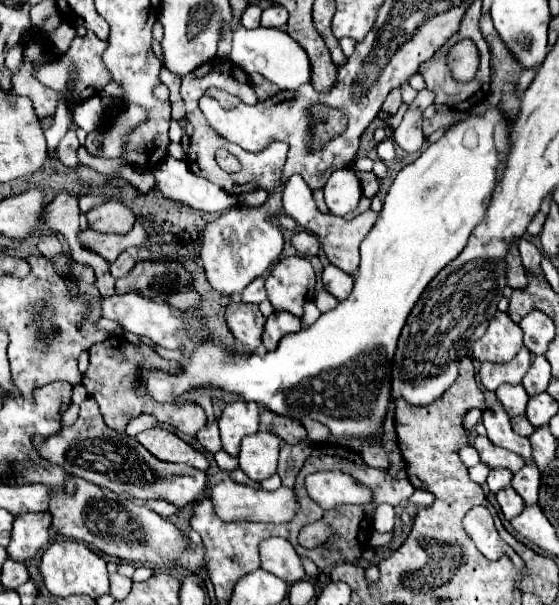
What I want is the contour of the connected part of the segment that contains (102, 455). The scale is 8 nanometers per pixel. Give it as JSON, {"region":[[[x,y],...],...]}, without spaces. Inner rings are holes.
{"region":[[[91,398],[81,404],[79,418],[73,426],[49,436],[37,450],[45,460],[61,466],[71,476],[85,478],[97,486],[113,490],[115,494],[129,494],[131,498],[139,500],[161,498],[175,504],[177,508],[185,508],[187,504],[195,502],[207,488],[205,472],[195,470],[187,464],[169,464],[155,460],[155,456],[151,456],[135,438],[113,432],[109,426],[105,426],[101,412]]]}

